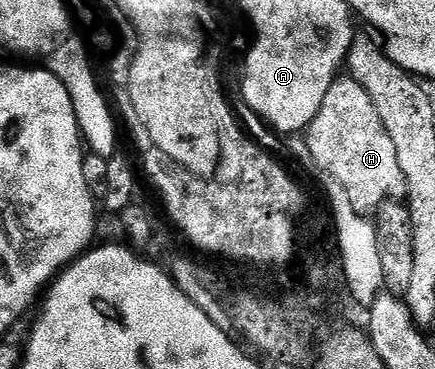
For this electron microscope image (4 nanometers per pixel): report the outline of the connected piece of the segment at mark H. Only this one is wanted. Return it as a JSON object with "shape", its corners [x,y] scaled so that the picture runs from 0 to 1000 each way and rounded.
{"shape":[[[786,206],[754,236],[745,279],[736,279],[736,301],[699,352],[699,369],[708,409],[717,409],[722,447],[791,507],[823,577],[860,583],[885,558],[878,556],[885,545],[933,534],[929,463],[920,463],[910,396],[892,377],[892,355],[883,355],[883,333],[874,333],[874,312],[864,312],[846,247],[802,206]]]}

